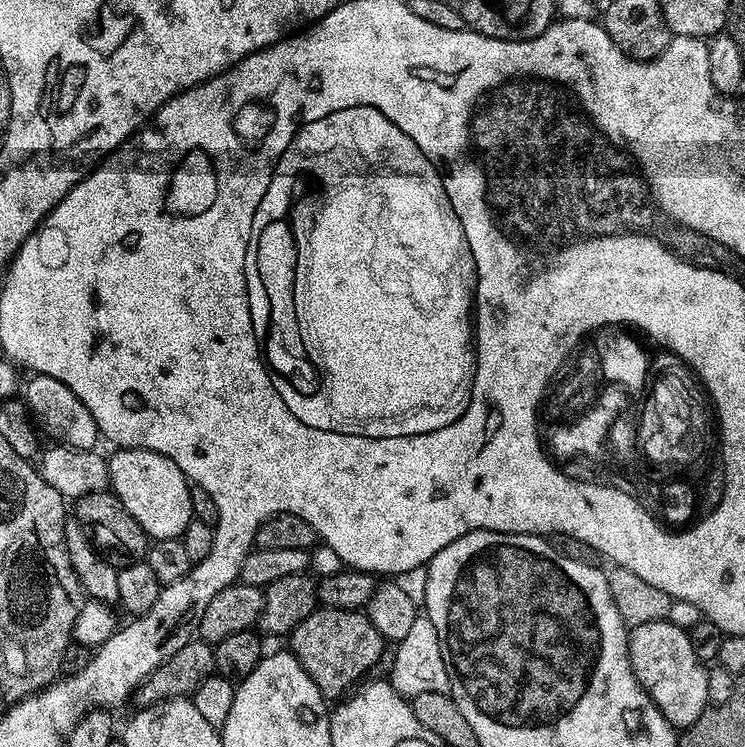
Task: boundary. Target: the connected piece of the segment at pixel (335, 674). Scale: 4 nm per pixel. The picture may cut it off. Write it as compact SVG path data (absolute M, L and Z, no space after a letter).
M323 606L317 607L292 631L291 640L290 651L299 658L302 667L326 698L343 697L359 676L367 677L386 643L363 611L347 612Z

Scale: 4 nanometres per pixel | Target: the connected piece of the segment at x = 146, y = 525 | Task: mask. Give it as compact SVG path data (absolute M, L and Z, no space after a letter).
M117 447L113 456L107 457L108 483L110 491L126 506L126 510L140 523L142 530L152 540L175 540L183 537L186 526L194 519L192 514L192 488L184 472L170 458L161 452L152 452L148 448Z

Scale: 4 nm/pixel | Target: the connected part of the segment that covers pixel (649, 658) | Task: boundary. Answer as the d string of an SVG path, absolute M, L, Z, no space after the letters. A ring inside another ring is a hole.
M668 619L632 628L628 633L628 657L637 682L673 728L683 730L698 722L704 709L709 707L706 690L708 668L694 658L685 629L674 626Z

